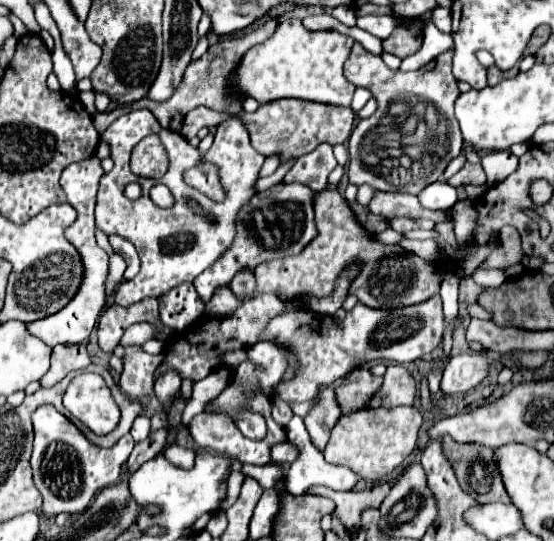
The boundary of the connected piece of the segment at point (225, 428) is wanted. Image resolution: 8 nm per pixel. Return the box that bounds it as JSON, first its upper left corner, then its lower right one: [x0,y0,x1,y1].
[188,394,286,466]

